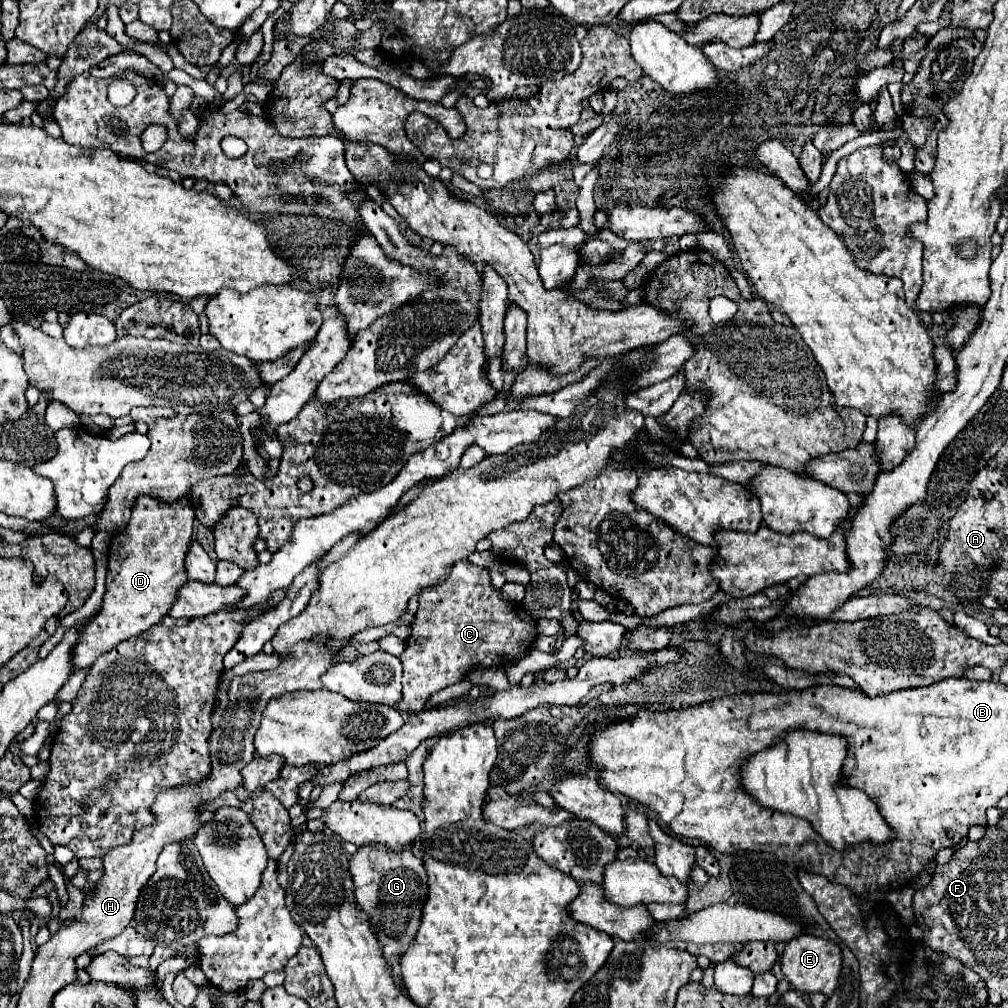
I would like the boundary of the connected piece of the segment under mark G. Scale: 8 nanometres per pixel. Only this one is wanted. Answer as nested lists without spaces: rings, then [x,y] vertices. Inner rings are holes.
[[[358,848],[350,858],[350,874],[356,886],[356,902],[370,916],[384,958],[388,962],[400,960],[400,954],[414,942],[428,894],[428,876],[422,860],[414,856],[412,848],[406,848],[406,852],[400,854],[386,852],[386,848]]]

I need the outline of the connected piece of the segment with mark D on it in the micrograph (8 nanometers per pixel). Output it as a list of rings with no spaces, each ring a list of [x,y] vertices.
[[[148,494],[138,496],[138,500],[134,502],[134,508],[132,508],[130,524],[112,538],[110,554],[108,554],[106,596],[104,596],[100,612],[94,614],[90,618],[90,622],[84,626],[80,640],[74,648],[74,668],[76,670],[92,666],[100,654],[106,654],[120,642],[146,632],[148,628],[158,624],[170,612],[170,608],[178,596],[178,588],[182,584],[186,584],[186,580],[188,580],[186,568],[184,568],[184,558],[194,540],[194,520],[196,520],[194,508],[184,496],[182,496],[182,500],[174,500],[174,502],[158,500]]]

